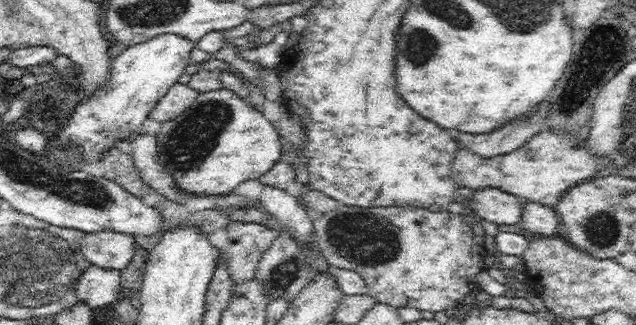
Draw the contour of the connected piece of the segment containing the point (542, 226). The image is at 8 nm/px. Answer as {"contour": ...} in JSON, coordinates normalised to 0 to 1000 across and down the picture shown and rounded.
{"contour":[[[822,618],[822,634],[821,677],[816,683],[818,702],[840,720],[851,720],[855,729],[862,729],[881,705],[877,655],[869,637],[854,634],[836,618]]]}

